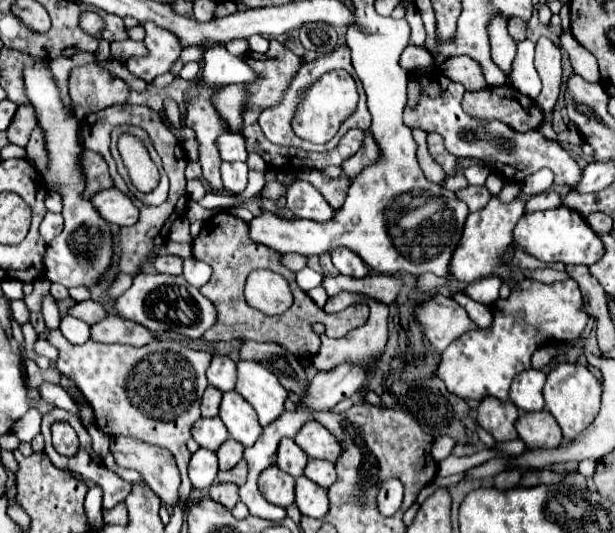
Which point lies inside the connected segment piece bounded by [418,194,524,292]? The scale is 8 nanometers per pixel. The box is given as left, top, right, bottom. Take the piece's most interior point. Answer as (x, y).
(488, 232)

